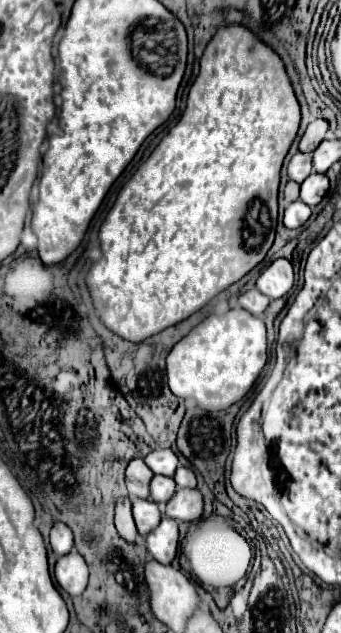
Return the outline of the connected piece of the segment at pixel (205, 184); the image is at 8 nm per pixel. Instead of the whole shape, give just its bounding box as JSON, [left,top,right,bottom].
[88,25,300,341]

